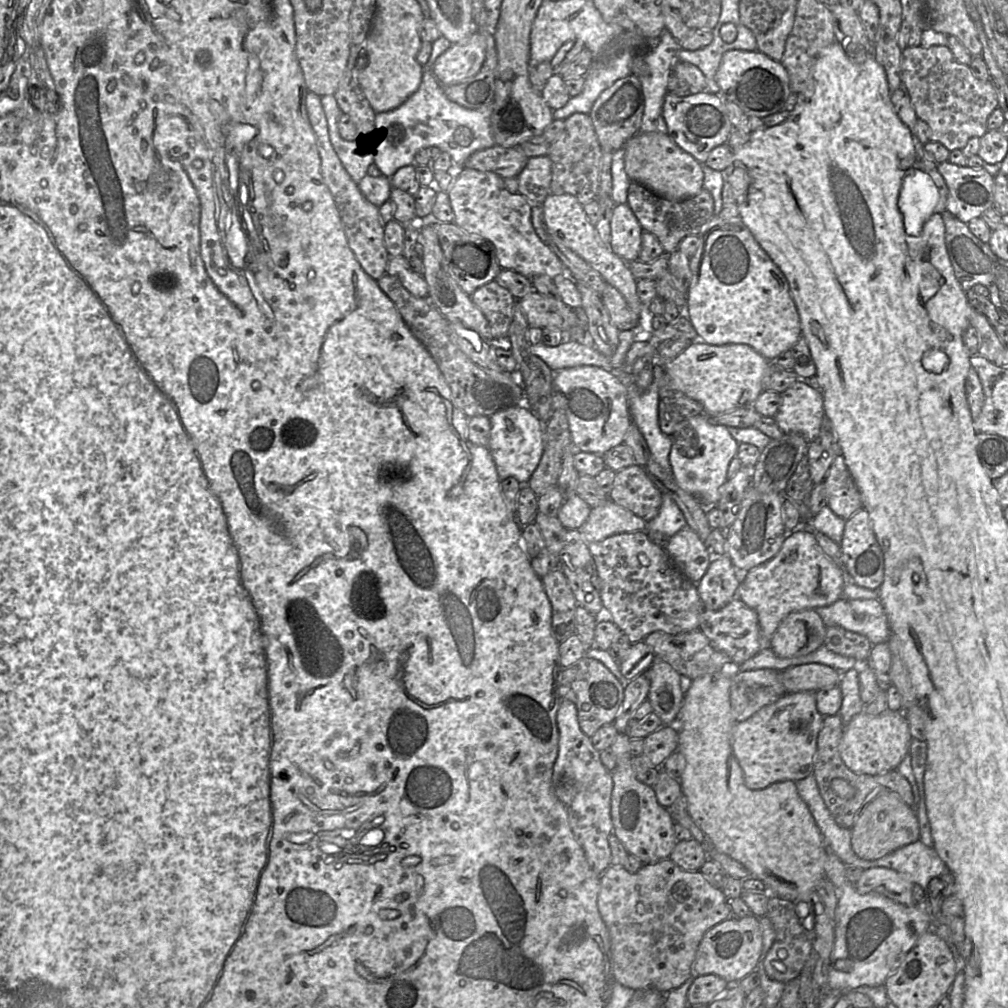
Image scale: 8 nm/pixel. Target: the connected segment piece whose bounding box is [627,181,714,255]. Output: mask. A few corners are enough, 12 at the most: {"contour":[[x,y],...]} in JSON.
{"contour":[[631,181],[627,204],[666,255],[714,216],[711,193],[673,202]]}

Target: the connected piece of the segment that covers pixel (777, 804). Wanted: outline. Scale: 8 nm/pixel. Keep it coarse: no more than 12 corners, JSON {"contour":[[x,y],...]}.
{"contour":[[731,670],[678,715],[688,813],[771,896],[825,876],[826,842],[786,780],[745,785]]}

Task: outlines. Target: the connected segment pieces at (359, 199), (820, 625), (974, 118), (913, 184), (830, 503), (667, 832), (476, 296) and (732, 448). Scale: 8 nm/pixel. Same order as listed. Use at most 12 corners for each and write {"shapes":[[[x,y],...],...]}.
{"shapes":[[[321,97],[305,110],[322,178],[349,247],[378,280],[390,257],[379,207],[363,196],[329,138]],[[814,609],[779,623],[769,648],[781,658],[824,644],[826,627]],[[946,45],[905,48],[901,81],[930,141],[949,151],[998,108]],[[912,166],[898,200],[906,234],[921,234],[939,191]],[[842,455],[823,483],[827,506],[847,520],[862,508]],[[630,740],[611,746],[613,832],[644,865],[678,840],[667,808],[631,765]],[[498,281],[471,295],[495,341],[508,341],[516,299]],[[706,414],[675,426],[677,485],[716,506],[739,443]]]}

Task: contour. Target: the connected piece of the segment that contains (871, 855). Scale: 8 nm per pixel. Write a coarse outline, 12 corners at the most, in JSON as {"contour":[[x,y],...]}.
{"contour":[[881,790],[856,814],[851,846],[872,861],[919,840],[916,809]]}

